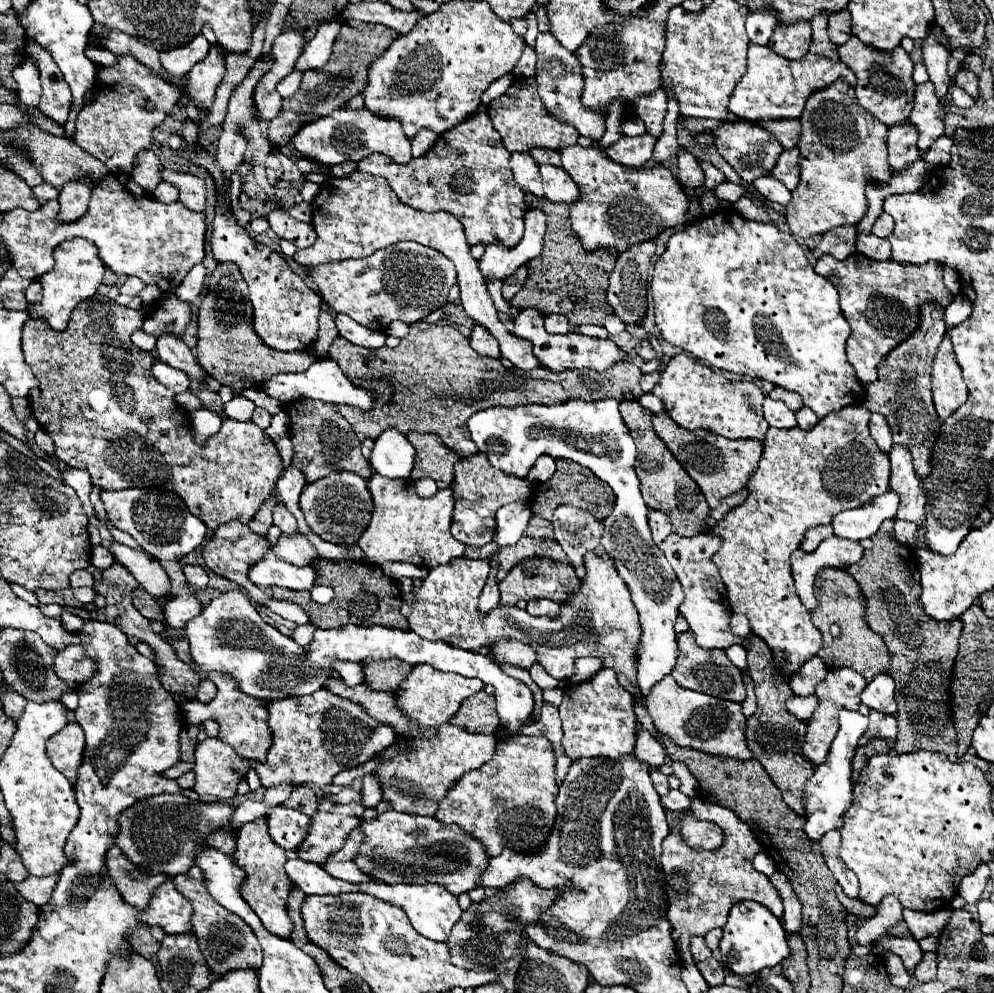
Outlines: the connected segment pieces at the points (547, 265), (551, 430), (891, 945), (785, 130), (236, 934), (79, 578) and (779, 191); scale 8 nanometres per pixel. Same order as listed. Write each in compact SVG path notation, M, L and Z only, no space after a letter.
M542 198L540 208L546 212L544 250L538 258L528 262L528 278L522 290L510 300L510 306L516 310L536 308L544 314L552 314L552 312L560 312L558 300L570 298L576 304L574 312L570 312L570 318L568 318L570 324L602 326L606 314L612 312L610 304L606 302L606 286L608 286L608 276L614 270L614 262L616 262L614 250L594 250L594 254L586 254L578 238L574 238L574 230L570 230L568 206L554 204Z
M570 400L566 404L556 406L542 406L542 404L528 404L528 406L516 406L516 408L488 408L478 414L474 414L468 420L468 430L472 434L472 440L476 442L478 450L484 452L494 468L500 468L506 474L514 474L518 478L526 478L534 462L540 454L550 454L552 458L568 458L578 462L584 468L590 468L600 480L610 484L610 488L616 494L616 502L608 518L604 520L604 532L602 532L602 548L610 558L614 560L614 566L620 574L620 578L628 584L632 600L640 612L642 622L642 640L638 648L638 686L640 692L646 696L654 682L660 682L666 674L672 672L676 666L676 634L674 634L674 620L678 616L678 606L684 600L682 586L668 564L664 552L654 544L650 526L648 526L648 506L642 498L638 476L634 474L634 462L638 456L636 444L630 438L630 432L626 430L626 424L622 422L622 416L618 412L618 400L596 400L596 402L584 402L584 400Z
M882 936L878 942L872 944L872 954L884 956L884 954L898 954L908 970L914 970L918 962L922 960L924 952L914 938L898 938L898 936Z
M778 120L778 122L756 122L758 126L770 130L774 134L774 138L786 148L794 148L798 142L798 134L800 134L800 122L798 120Z
M192 866L186 874L174 876L172 878L176 884L176 890L180 894L184 894L186 900L190 900L194 914L192 914L192 924L194 924L194 932L198 936L198 944L200 950L206 958L206 964L210 966L210 970L220 976L226 974L228 970L236 970L236 968L260 968L262 964L262 948L258 938L254 936L254 932L250 930L250 926L246 926L246 922L242 918L238 918L236 914L228 912L224 906L220 906L210 892L204 888L204 872L198 866Z
M77 570L70 576L71 587L92 587L94 578L86 570Z
M772 174L760 176L760 178L754 182L754 186L756 186L756 190L758 190L762 196L766 196L766 198L772 200L772 202L778 202L778 204L782 204L782 206L786 206L786 204L790 202L790 190L788 190L782 182L778 182Z

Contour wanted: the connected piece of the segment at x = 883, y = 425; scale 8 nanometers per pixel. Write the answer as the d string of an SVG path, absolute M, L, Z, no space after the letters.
M872 414L872 418L870 418L870 434L876 440L876 444L880 446L880 450L890 452L892 434L890 434L888 422L886 422L886 418L882 418L882 414Z

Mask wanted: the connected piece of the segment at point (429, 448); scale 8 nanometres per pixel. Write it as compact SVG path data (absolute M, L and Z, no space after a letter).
M410 432L406 434L412 446L416 448L416 456L420 462L414 464L412 480L418 478L432 478L436 480L438 488L448 488L452 484L454 476L454 464L460 460L454 450L450 450L438 434L418 434Z

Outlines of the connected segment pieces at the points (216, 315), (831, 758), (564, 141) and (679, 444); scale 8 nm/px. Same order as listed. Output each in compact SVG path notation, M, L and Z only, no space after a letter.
M218 264L206 280L206 292L198 312L198 362L222 386L234 392L260 388L270 376L282 372L304 372L316 358L306 350L278 352L254 334L254 308L250 306L248 286L238 266Z
M842 710L840 714L840 730L832 742L830 754L824 764L820 764L814 772L814 776L806 782L806 796L804 796L804 806L806 806L806 836L810 840L820 840L828 830L842 828L842 814L852 802L852 780L850 780L850 760L854 756L854 750L858 746L860 736L868 728L868 716L862 716L860 712L854 710Z
M516 78L502 98L488 104L488 114L492 118L494 128L500 132L504 146L510 152L528 152L536 146L562 150L566 146L576 144L576 140L580 136L578 130L574 130L574 126L558 122L556 118L552 118L548 114L548 110L544 108L544 104L536 92L534 78Z
M666 412L654 414L652 422L654 422L654 430L666 442L666 446L676 456L676 460L702 488L710 508L718 508L724 498L746 488L746 482L752 478L754 470L758 468L758 462L764 450L762 440L728 440L724 436L706 432L706 430L692 432L692 430L678 426Z

